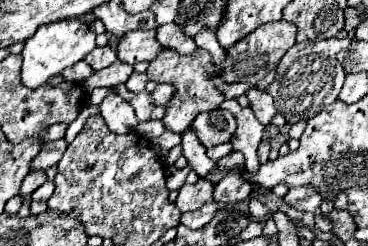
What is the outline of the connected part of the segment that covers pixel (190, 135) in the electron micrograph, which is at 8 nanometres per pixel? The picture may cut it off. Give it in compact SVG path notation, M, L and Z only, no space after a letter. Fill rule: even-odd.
M192 128L182 132L182 148L184 148L184 158L188 160L188 164L192 166L192 170L198 176L210 178L212 182L218 182L224 174L212 174L216 170L216 162L210 160L204 152L204 146L200 146L200 140L196 138L196 132Z

